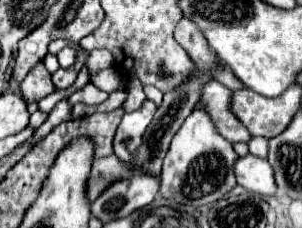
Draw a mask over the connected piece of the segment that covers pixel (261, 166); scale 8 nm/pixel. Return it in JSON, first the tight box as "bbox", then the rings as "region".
{"bbox":[234,153,276,197],"region":[[[252,153],[238,157],[234,163],[234,175],[236,175],[236,181],[252,193],[258,193],[264,197],[276,193],[274,171],[268,159],[256,157]]]}

